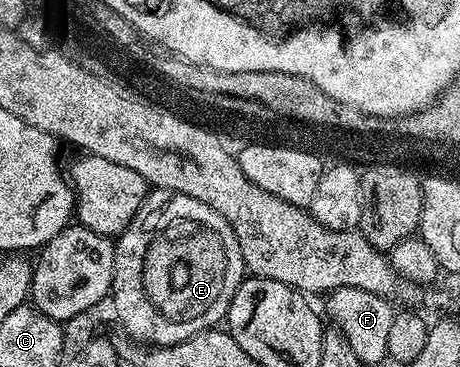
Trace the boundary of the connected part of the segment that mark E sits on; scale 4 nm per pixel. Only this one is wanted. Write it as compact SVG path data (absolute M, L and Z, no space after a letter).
M159 189L149 190L147 202L147 206L132 218L132 223L127 231L121 233L115 240L116 256L114 257L114 265L116 268L112 278L110 300L112 299L113 305L116 306L116 315L124 322L125 329L136 338L133 340L152 347L174 346L175 343L184 342L188 338L195 337L201 331L215 328L227 316L230 301L246 278L246 268L232 227L221 215L214 213L214 209L210 209L210 205L202 205L202 201L198 201L194 197L186 197L177 191L161 191Z

